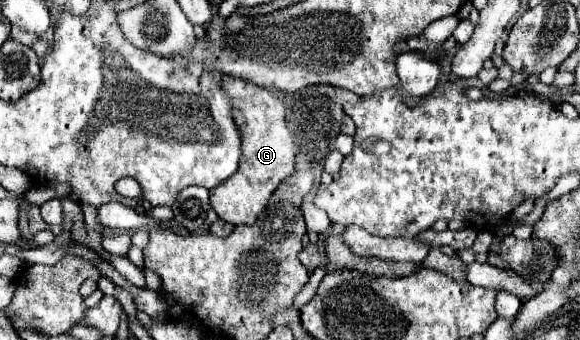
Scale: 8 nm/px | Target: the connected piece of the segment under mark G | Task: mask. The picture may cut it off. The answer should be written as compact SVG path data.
M229 75L221 79L221 89L231 99L233 121L241 133L243 147L237 175L231 175L225 183L221 183L221 187L213 187L211 205L215 213L227 223L253 225L257 215L265 209L271 193L295 169L293 137L285 125L285 107L271 91Z

